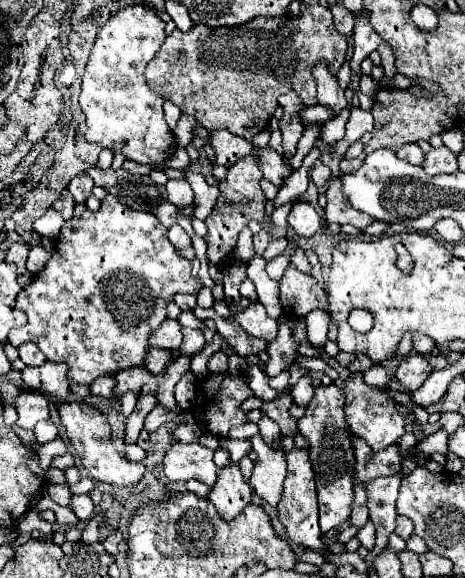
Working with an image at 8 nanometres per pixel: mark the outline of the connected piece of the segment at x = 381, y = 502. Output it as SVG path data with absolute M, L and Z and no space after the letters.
M403 470L395 472L393 476L379 477L377 480L371 480L367 484L369 516L371 516L371 520L375 524L375 530L377 530L375 548L367 556L369 562L373 562L379 556L379 552L383 552L387 548L389 534L395 530L395 518L397 518L395 502L397 502L401 480L403 480Z

